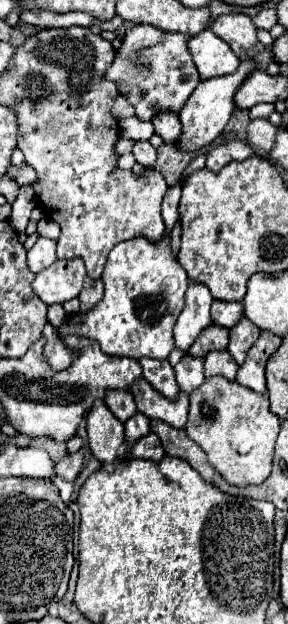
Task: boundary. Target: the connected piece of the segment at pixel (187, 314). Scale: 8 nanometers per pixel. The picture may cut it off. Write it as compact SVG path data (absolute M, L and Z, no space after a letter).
M189 282L185 308L183 308L181 316L177 318L177 324L173 330L175 332L175 346L183 354L187 354L191 344L197 340L197 336L213 324L211 314L209 314L211 302L213 302L213 296L211 296L211 292L207 292L205 284Z

